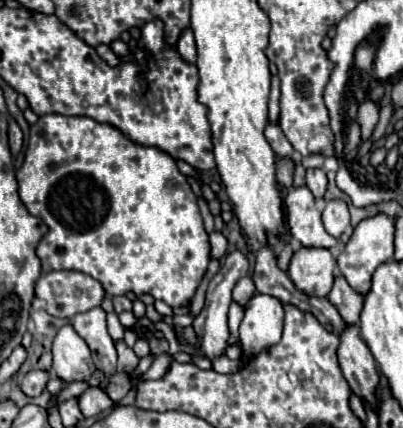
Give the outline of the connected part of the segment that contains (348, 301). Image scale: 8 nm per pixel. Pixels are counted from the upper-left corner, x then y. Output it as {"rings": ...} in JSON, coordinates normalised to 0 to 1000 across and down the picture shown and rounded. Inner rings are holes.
{"rings":[[[851,643],[831,647],[826,675],[811,689],[821,713],[831,713],[831,722],[841,727],[841,736],[861,750],[861,755],[886,755],[891,750],[891,722],[901,717],[901,689],[886,685]]]}

